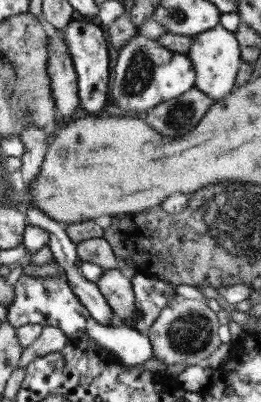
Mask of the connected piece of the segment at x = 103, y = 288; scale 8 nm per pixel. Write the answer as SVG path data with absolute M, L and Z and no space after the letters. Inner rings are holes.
M107 269L96 285L122 322L130 324L134 318L140 317L130 274L119 269Z

